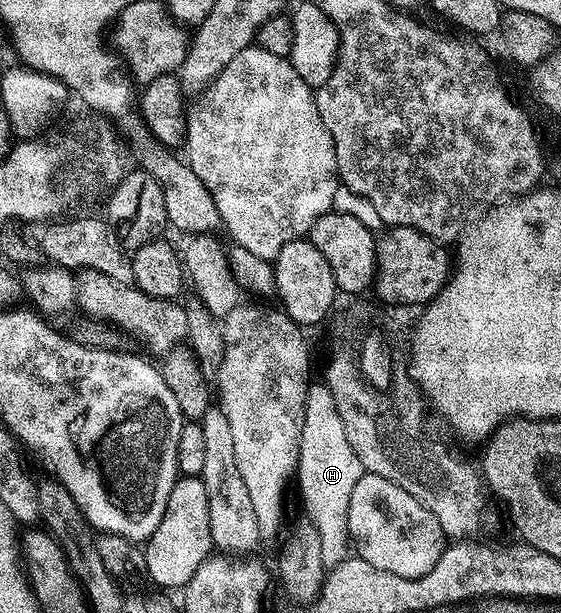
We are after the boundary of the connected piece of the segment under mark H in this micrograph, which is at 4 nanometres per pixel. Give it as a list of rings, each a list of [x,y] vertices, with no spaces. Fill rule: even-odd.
[[[311,383],[306,396],[296,489],[298,485],[302,505],[306,508],[305,520],[311,521],[320,535],[320,559],[327,571],[340,567],[352,556],[348,502],[363,472],[356,451],[352,451],[352,443],[348,443],[348,435],[344,435],[344,419],[340,419],[340,411],[336,411],[332,391],[328,391],[325,383]]]

